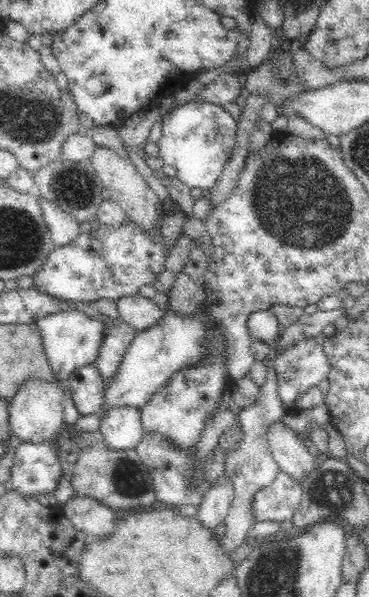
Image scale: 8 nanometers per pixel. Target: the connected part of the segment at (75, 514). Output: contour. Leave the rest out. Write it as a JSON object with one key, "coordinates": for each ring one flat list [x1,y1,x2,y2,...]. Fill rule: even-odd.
{"coordinates":[[80,495,74,496,62,508,76,529,85,532,91,539,112,534,120,517,100,500]]}

